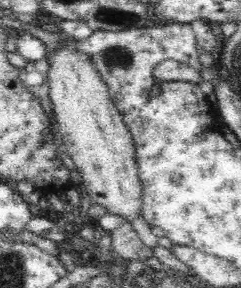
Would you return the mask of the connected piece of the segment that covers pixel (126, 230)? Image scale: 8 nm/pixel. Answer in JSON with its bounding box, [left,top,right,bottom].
[111,222,154,261]

